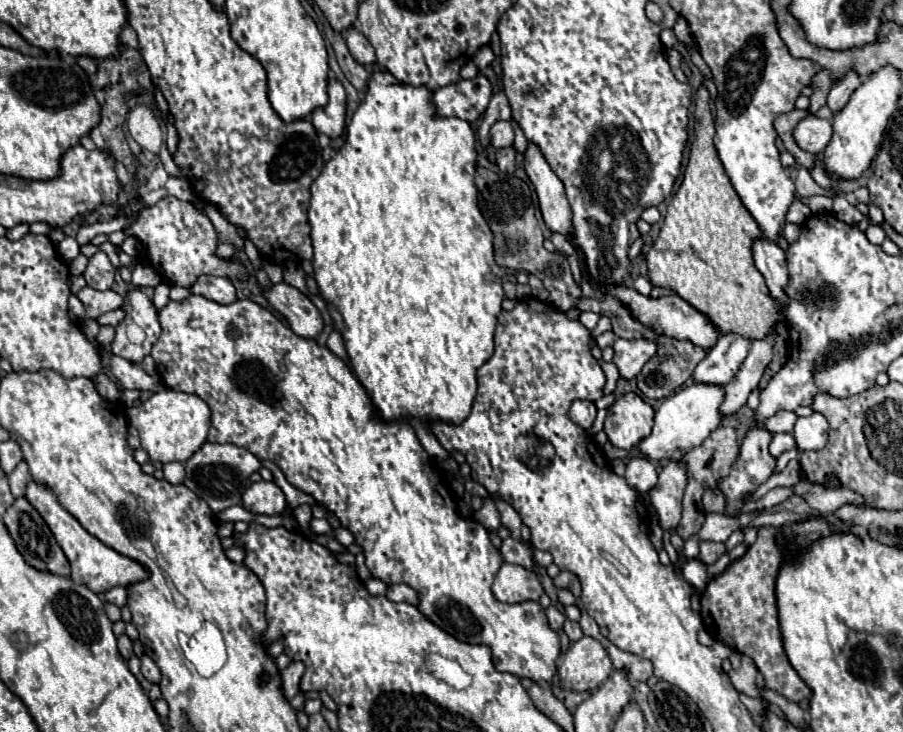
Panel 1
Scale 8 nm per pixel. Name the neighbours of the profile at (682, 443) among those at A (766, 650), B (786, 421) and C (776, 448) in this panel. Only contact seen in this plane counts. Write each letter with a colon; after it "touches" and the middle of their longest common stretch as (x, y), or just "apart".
A: apart
B: apart
C: apart

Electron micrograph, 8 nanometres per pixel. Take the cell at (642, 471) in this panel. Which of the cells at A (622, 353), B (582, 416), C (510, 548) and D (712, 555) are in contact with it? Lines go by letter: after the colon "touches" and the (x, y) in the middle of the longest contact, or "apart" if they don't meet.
A: apart
B: apart
C: apart
D: apart

